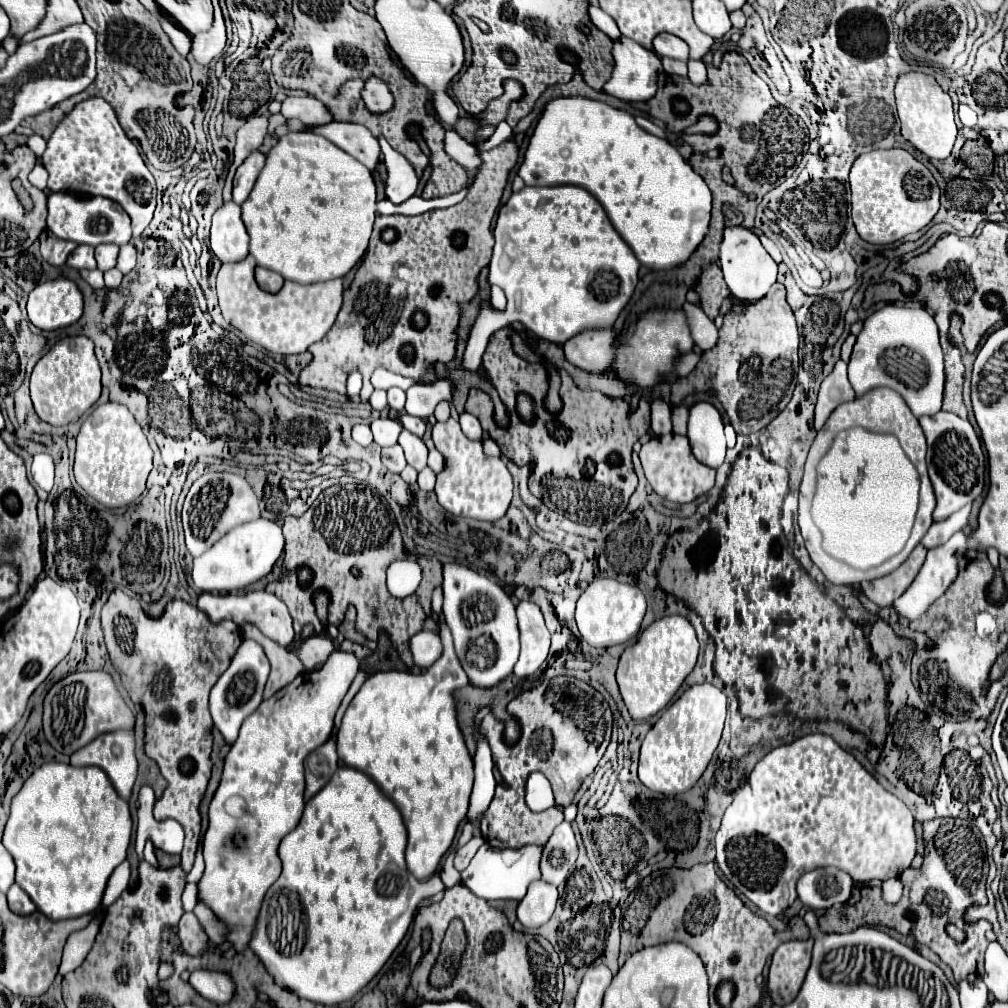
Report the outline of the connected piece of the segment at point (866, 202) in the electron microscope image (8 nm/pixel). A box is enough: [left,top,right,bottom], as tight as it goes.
[851,149,939,245]

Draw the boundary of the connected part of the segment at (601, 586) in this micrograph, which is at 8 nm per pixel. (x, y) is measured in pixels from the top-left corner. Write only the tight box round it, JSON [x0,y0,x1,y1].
[575,579,645,647]

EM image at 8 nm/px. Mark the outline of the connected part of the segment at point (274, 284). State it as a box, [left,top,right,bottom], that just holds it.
[255,267,285,293]

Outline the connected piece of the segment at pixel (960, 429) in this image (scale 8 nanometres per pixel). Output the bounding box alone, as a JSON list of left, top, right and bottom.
[919,411,985,521]

